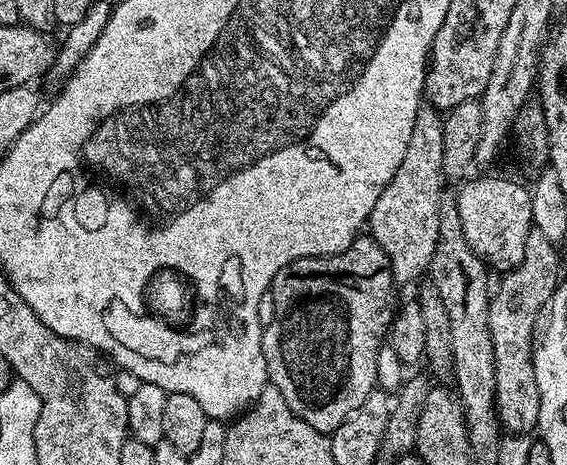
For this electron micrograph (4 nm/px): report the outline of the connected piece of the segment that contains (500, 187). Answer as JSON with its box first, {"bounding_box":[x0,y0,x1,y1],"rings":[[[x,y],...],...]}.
{"bounding_box":[455,177,533,273],"rings":[[[501,177],[473,179],[464,182],[455,195],[465,239],[492,270],[497,269],[499,273],[509,272],[524,259],[526,238],[533,230],[530,190]]]}

